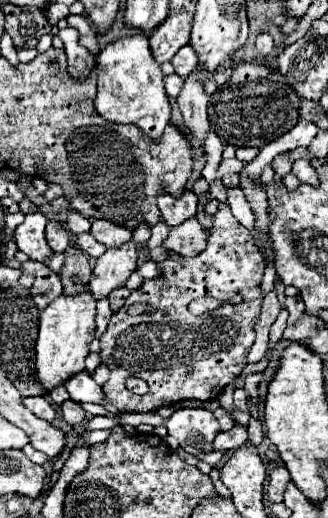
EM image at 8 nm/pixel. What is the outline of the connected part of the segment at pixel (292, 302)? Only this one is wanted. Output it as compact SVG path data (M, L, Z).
M286 296L286 300L284 300L284 304L286 304L286 308L288 308L288 312L290 312L290 318L288 318L288 322L290 324L294 324L296 320L298 320L298 316L304 312L304 304L302 304L302 298L300 296Z

